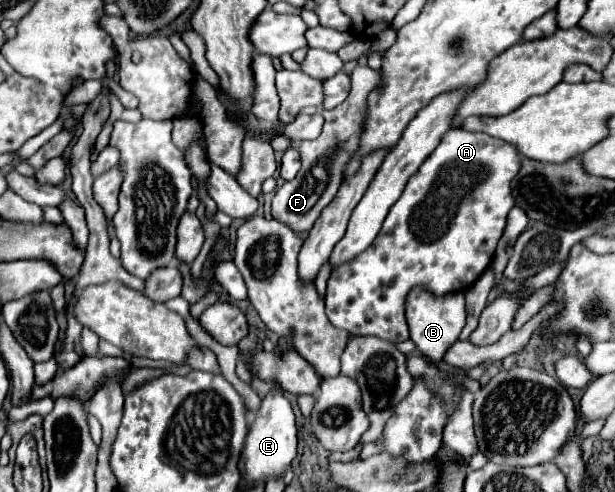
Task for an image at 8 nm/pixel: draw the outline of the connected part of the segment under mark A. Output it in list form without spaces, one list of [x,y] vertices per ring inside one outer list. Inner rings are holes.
[[[461,128],[447,130],[445,140],[439,142],[417,174],[409,178],[401,198],[391,206],[373,244],[355,260],[331,272],[325,296],[325,312],[331,324],[347,330],[351,336],[375,334],[379,338],[387,338],[389,342],[409,340],[405,300],[411,288],[425,288],[435,296],[465,292],[471,288],[471,282],[475,282],[475,278],[479,278],[479,274],[483,274],[483,270],[487,270],[491,264],[507,222],[507,214],[515,206],[515,200],[511,198],[511,180],[519,170],[521,154],[509,142],[483,132],[467,132]]]

